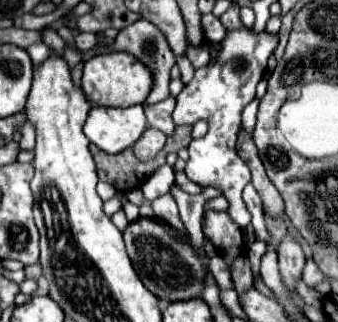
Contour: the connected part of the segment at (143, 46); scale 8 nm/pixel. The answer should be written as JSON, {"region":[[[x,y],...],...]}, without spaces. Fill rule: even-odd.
{"region":[[[138,20],[126,28],[122,28],[114,40],[114,46],[106,46],[102,52],[122,50],[134,54],[140,62],[144,62],[154,74],[154,88],[144,104],[156,104],[170,96],[170,68],[176,64],[176,58],[160,30],[152,26],[148,20]]]}

